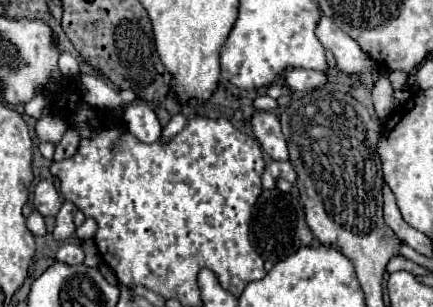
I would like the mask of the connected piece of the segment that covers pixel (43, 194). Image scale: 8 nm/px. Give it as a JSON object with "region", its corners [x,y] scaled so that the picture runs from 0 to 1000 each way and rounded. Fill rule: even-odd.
{"region":[[[97,583],[79,616],[79,655],[74,661],[92,700],[102,700],[102,707],[120,700],[125,707],[134,694],[134,674],[143,668],[143,635],[129,622],[120,590]]]}

